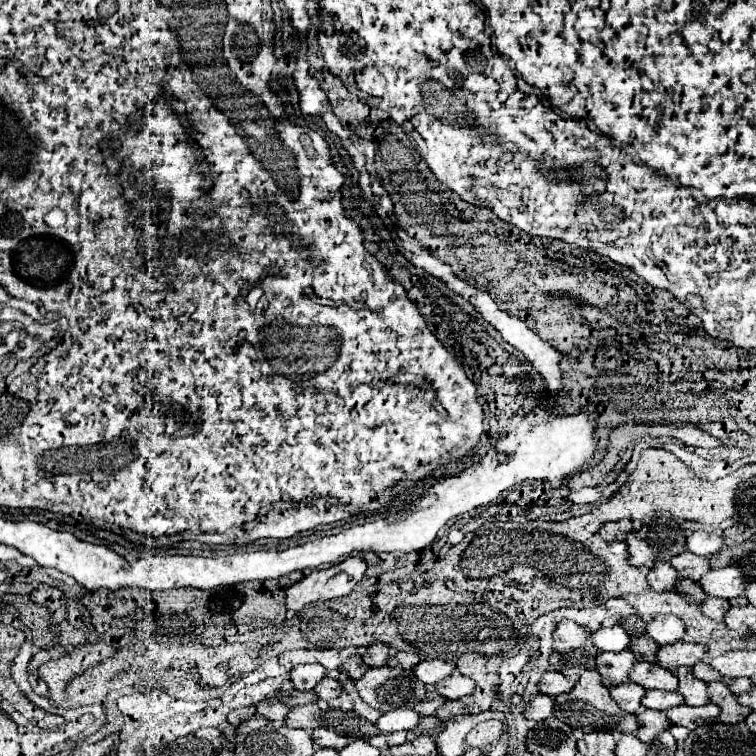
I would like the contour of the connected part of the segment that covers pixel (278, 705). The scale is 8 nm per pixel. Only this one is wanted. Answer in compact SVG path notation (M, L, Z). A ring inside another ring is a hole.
M264 699L256 705L256 713L268 717L270 721L284 721L288 717L290 707L284 705L280 699Z

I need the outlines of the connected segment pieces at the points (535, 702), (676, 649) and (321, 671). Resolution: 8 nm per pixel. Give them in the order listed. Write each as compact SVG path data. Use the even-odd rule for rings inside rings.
M536 695L524 713L532 721L544 721L554 717L554 699L550 695Z
M682 641L682 643L674 643L670 647L660 647L658 663L674 673L682 665L694 667L698 661L702 661L706 651L708 651L708 647L704 647L704 645Z
M306 663L306 665L298 665L292 669L290 677L292 677L292 683L296 689L300 691L310 691L314 689L322 677L326 675L326 669L320 665L320 663Z

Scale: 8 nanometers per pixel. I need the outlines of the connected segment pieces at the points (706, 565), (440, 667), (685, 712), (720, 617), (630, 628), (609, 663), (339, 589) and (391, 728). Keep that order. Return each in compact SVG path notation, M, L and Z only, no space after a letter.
M684 551L684 553L676 555L676 557L672 557L672 559L670 559L670 565L672 565L682 577L688 577L688 579L694 579L694 581L700 581L706 573L712 571L708 557L694 555L694 553L690 553L690 551Z
M424 659L414 667L414 675L426 683L426 685L436 685L438 681L446 679L448 675L452 675L452 671L456 669L454 661L440 661L440 659Z
M708 703L708 705L702 705L702 707L680 705L680 707L666 711L666 715L674 725L682 725L682 727L688 727L690 731L694 731L702 725L714 723L720 715L720 707L716 707L714 703Z
M708 597L706 603L702 603L702 611L704 611L710 619L714 619L714 621L724 621L728 609L730 609L730 601L728 601L728 599Z
M624 617L622 619L622 627L630 633L630 635L644 635L644 629L646 629L646 621L640 619L640 617Z
M620 651L620 653L602 653L598 655L596 669L602 671L604 685L622 685L628 681L628 675L632 667L636 665L636 655L632 651Z
M348 557L346 561L332 565L328 569L312 571L286 591L286 609L290 613L300 613L306 605L318 599L348 595L362 579L364 571L366 563L358 557Z
M398 709L384 713L376 721L376 727L382 733L394 733L394 731L410 731L418 727L418 723L420 723L420 715L414 709Z

